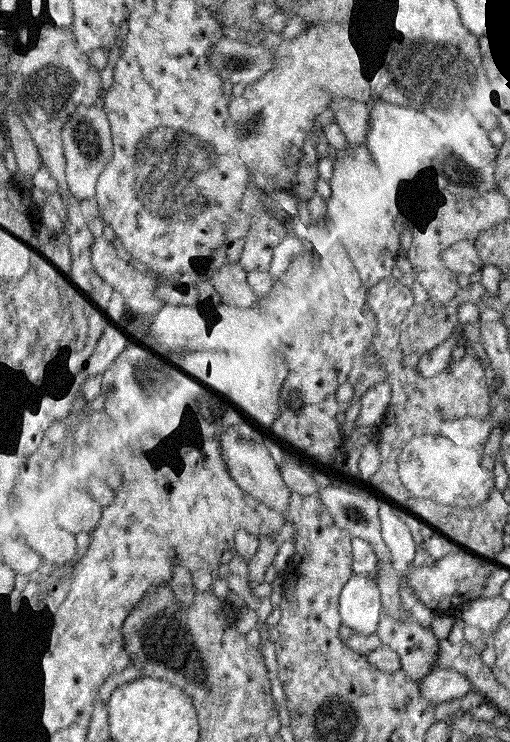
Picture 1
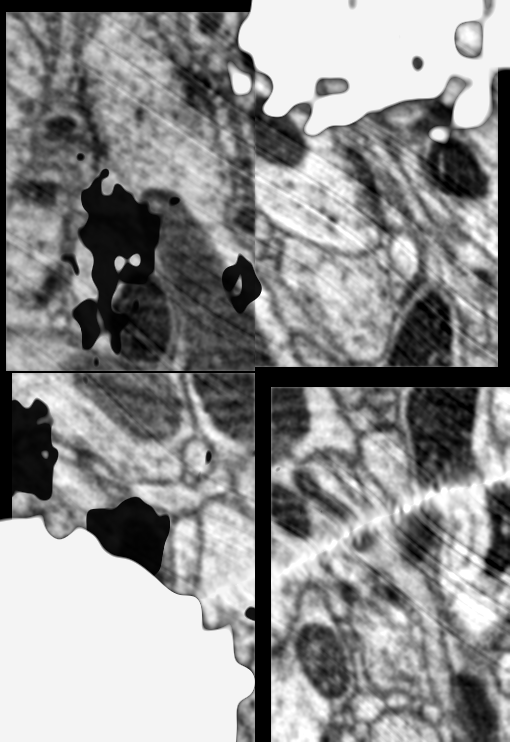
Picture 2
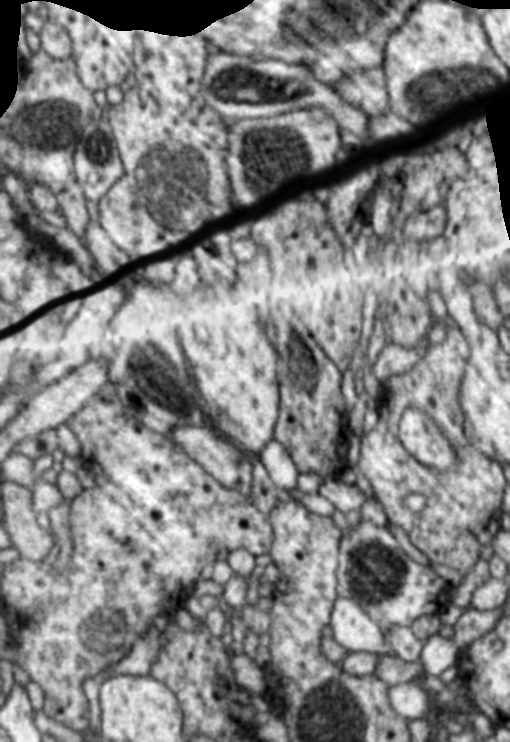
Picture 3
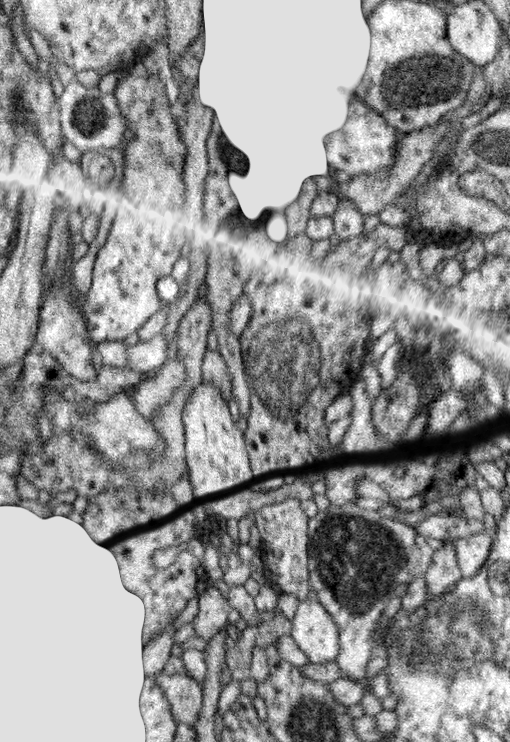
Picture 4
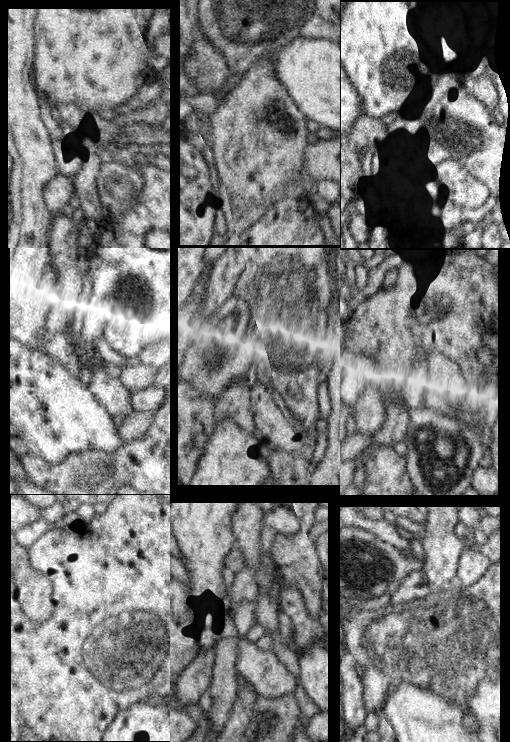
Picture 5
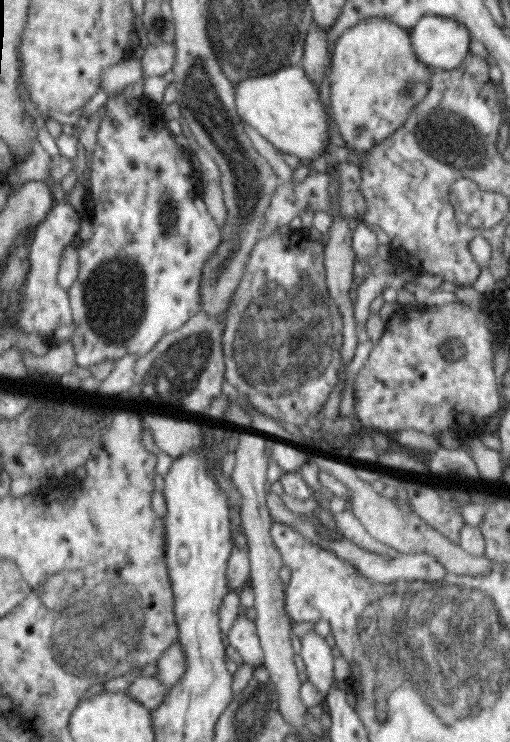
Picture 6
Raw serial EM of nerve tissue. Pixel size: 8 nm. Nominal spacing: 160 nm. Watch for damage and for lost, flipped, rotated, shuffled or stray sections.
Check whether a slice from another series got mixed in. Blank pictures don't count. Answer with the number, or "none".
2

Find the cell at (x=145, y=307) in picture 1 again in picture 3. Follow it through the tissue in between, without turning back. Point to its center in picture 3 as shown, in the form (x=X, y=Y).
(x=110, y=258)

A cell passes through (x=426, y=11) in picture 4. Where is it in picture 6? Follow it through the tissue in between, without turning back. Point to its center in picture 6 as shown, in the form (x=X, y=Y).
(x=376, y=80)

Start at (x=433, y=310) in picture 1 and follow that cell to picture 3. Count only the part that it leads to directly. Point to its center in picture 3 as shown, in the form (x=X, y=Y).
(x=408, y=318)

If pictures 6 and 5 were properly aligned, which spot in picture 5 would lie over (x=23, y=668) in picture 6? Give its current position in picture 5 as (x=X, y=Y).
(x=54, y=680)

